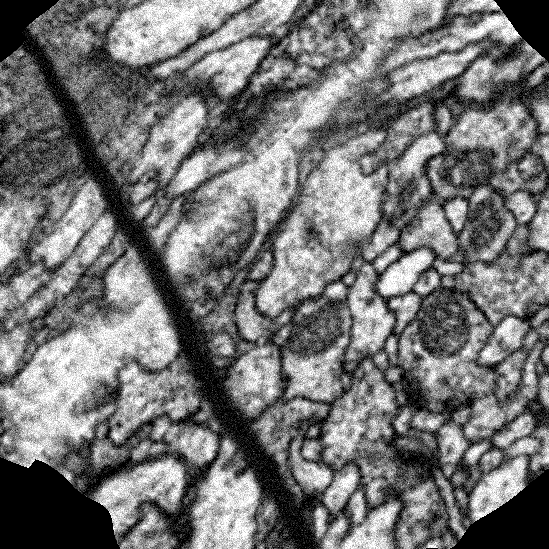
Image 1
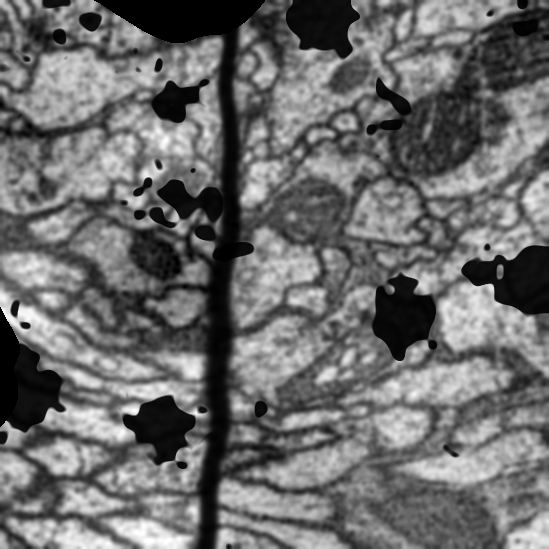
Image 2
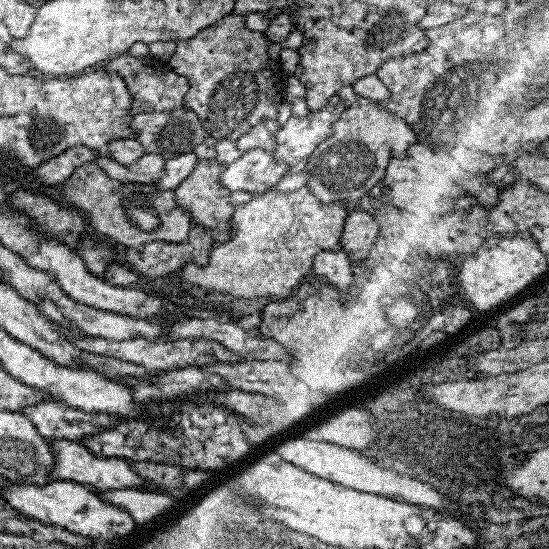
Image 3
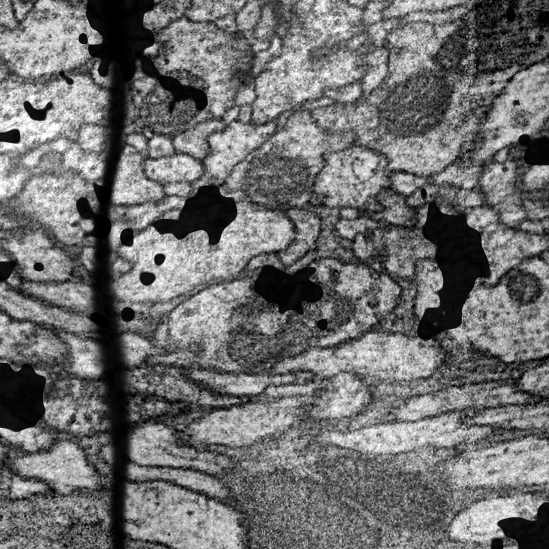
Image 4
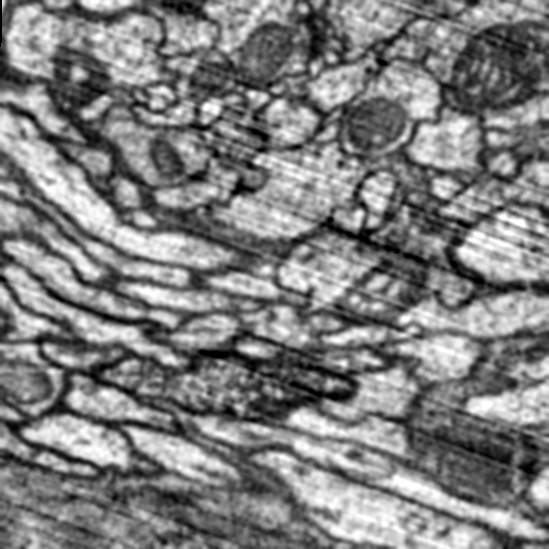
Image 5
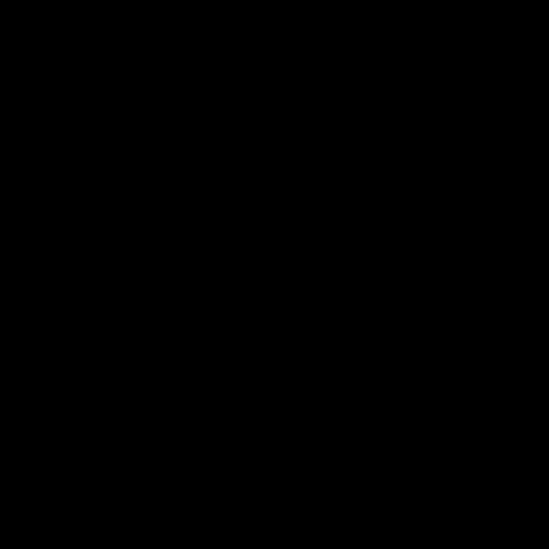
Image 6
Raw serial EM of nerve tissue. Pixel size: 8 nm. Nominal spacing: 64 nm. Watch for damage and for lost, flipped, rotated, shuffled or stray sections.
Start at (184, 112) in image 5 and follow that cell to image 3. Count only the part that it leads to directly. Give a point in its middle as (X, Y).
(151, 168)

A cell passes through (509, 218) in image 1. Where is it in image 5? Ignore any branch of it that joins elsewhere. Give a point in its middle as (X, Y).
(204, 73)

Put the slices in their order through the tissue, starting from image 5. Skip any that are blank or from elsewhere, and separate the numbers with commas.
5, 3, 2, 4, 1

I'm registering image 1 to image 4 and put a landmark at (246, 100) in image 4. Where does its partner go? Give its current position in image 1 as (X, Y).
(390, 372)

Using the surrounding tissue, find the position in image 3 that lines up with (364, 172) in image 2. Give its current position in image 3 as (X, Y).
(393, 138)

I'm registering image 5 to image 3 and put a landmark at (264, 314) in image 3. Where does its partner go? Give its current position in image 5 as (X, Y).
(276, 259)

